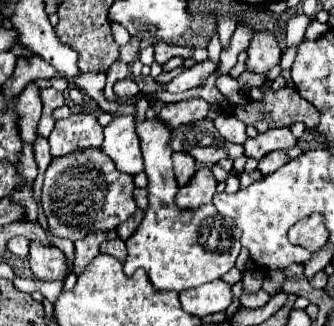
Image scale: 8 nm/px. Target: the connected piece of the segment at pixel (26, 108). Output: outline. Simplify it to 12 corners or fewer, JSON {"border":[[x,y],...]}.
{"border":[[32,82],[16,98],[18,128],[34,144],[42,114],[40,88]]}

